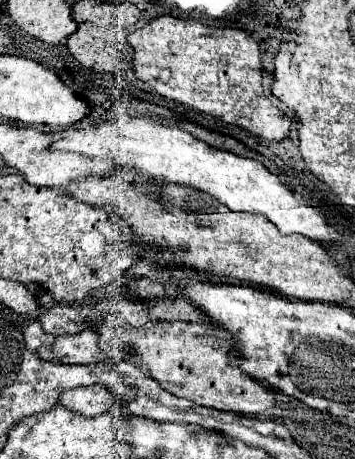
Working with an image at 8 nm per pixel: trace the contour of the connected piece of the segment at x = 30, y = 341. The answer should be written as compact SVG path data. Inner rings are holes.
M37 321L29 323L27 327L23 327L23 339L25 339L25 343L29 345L31 351L39 349L45 343L53 343L53 335L45 333Z

